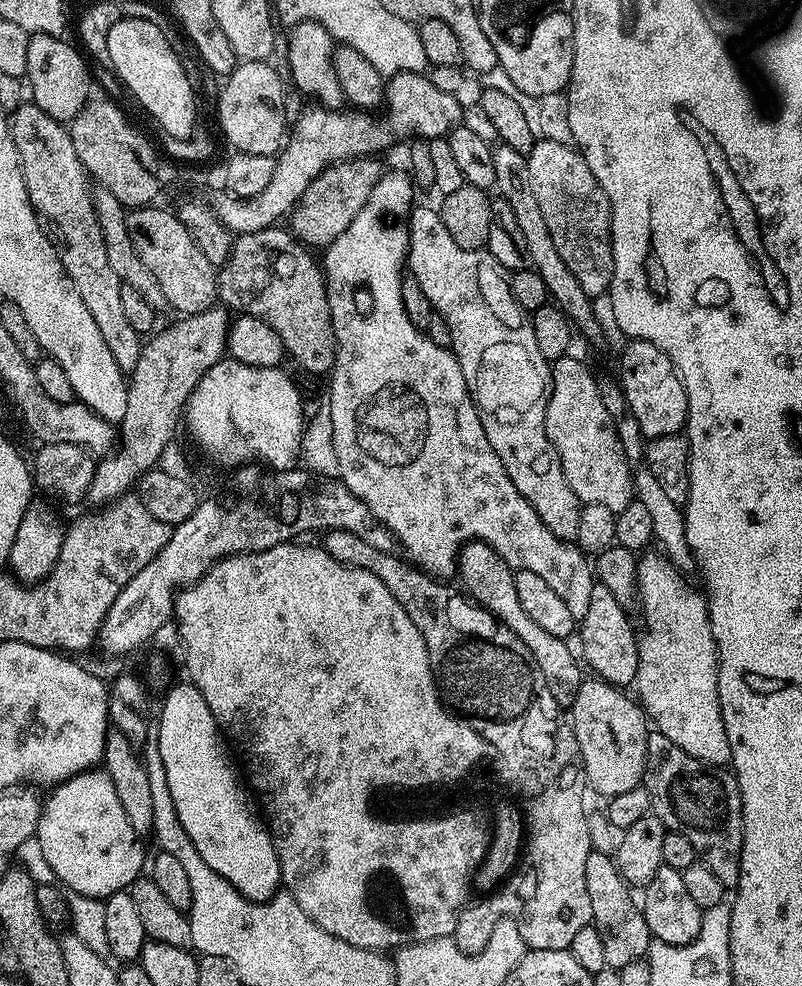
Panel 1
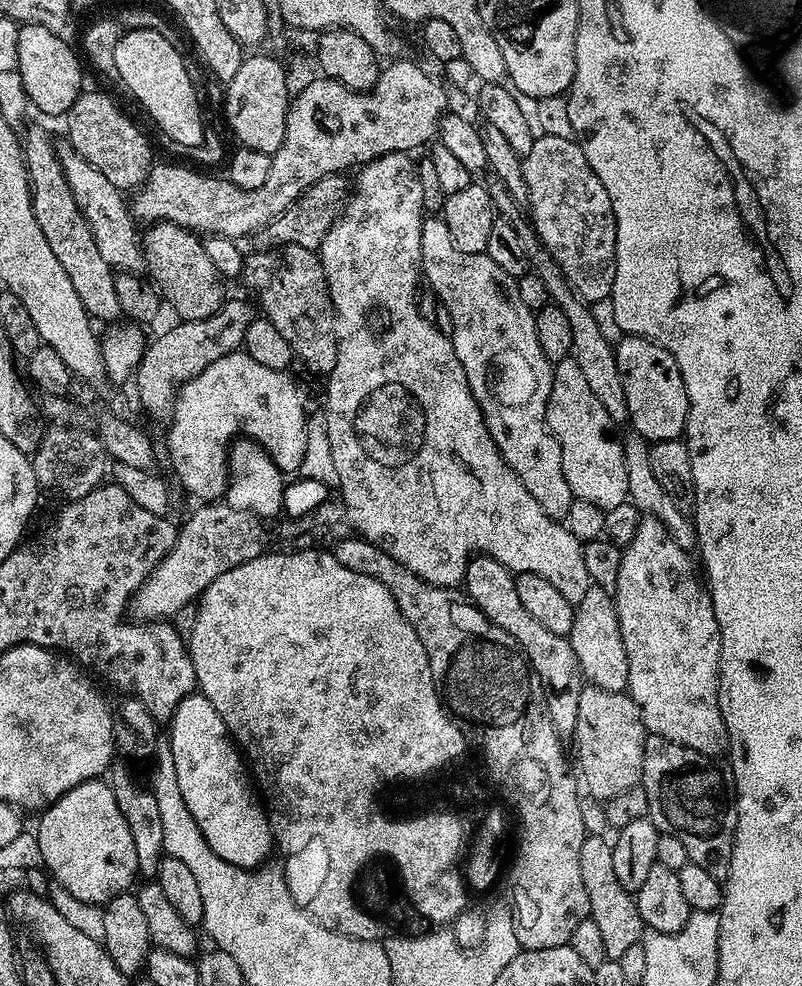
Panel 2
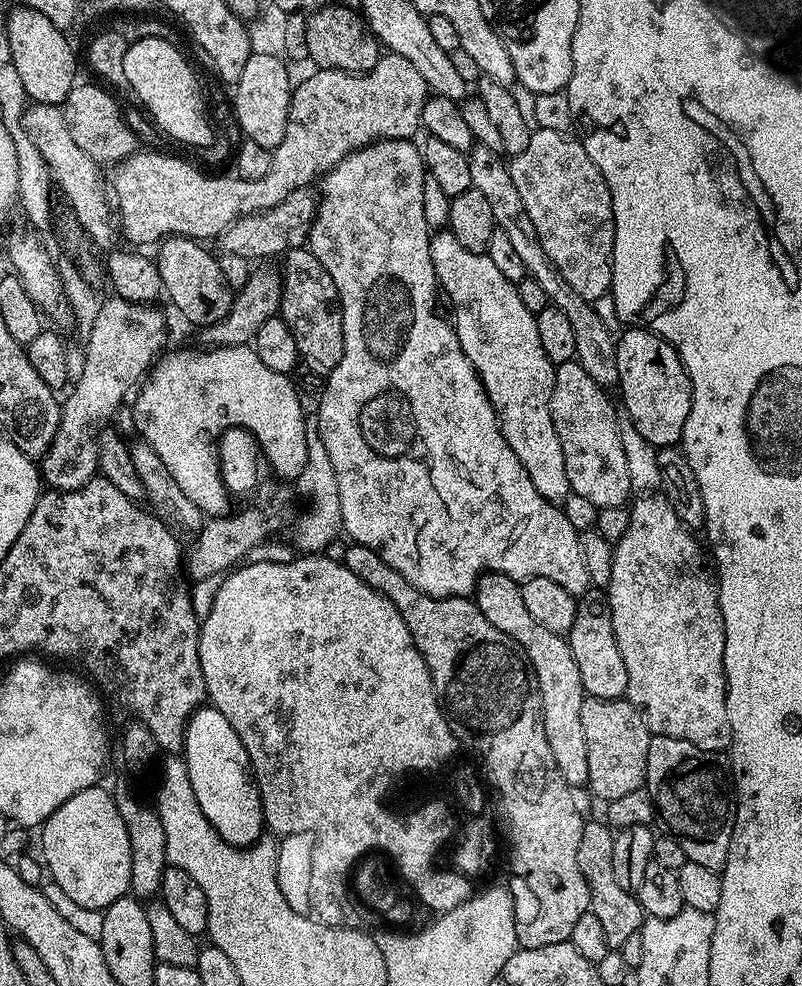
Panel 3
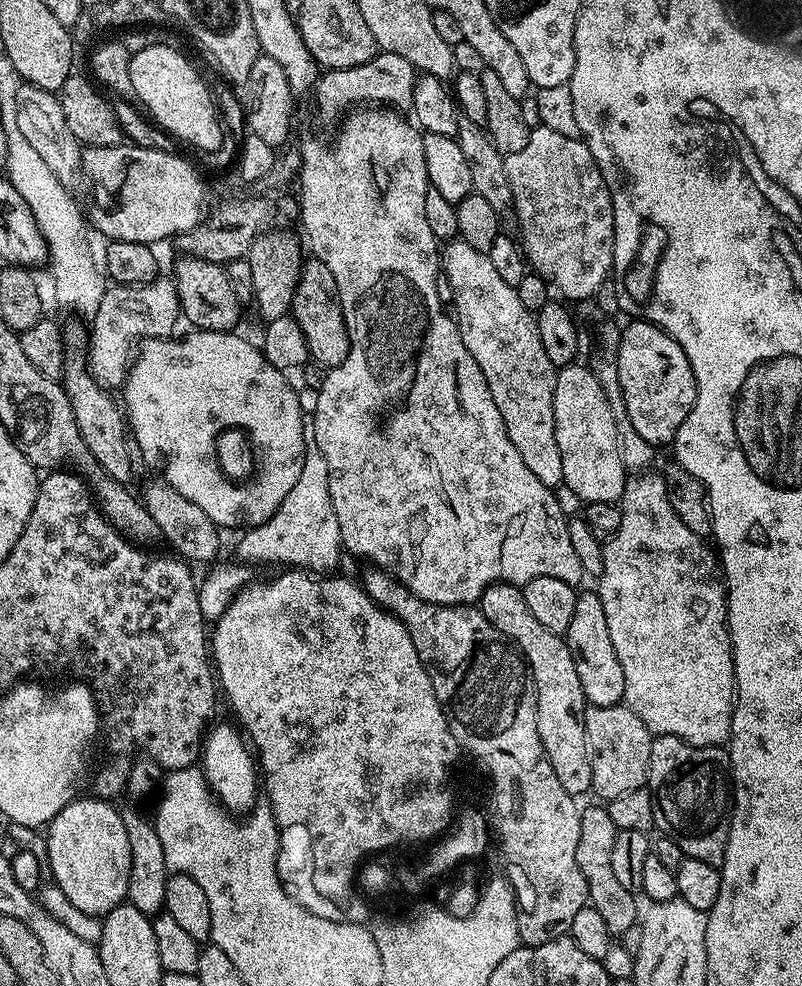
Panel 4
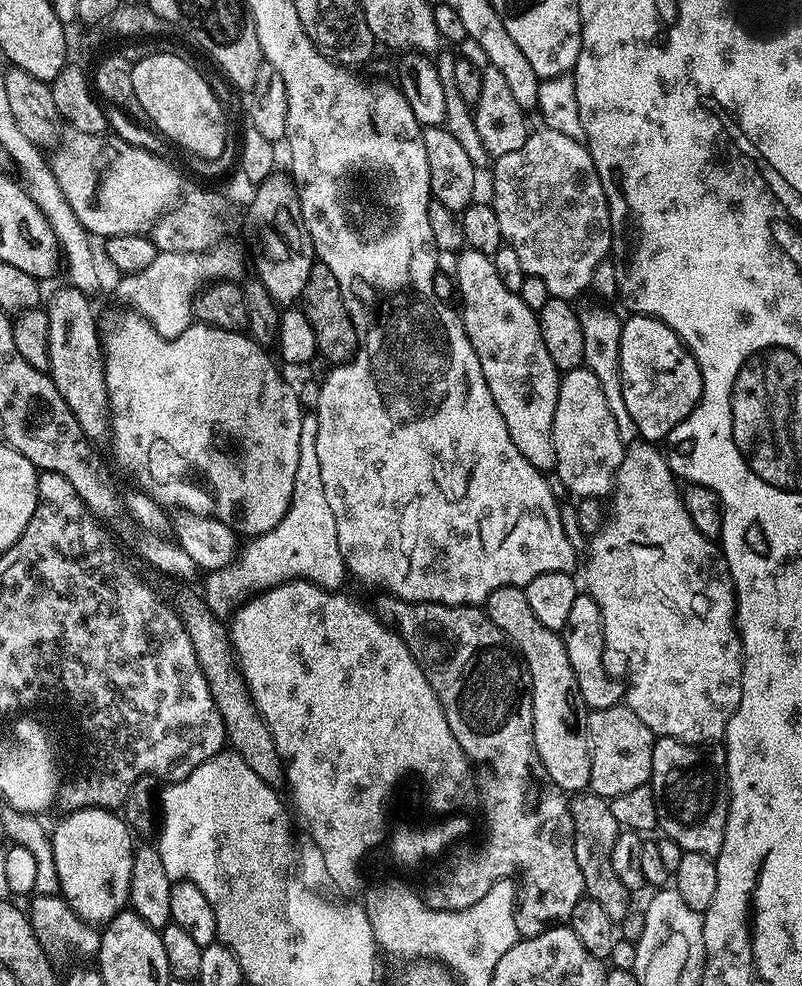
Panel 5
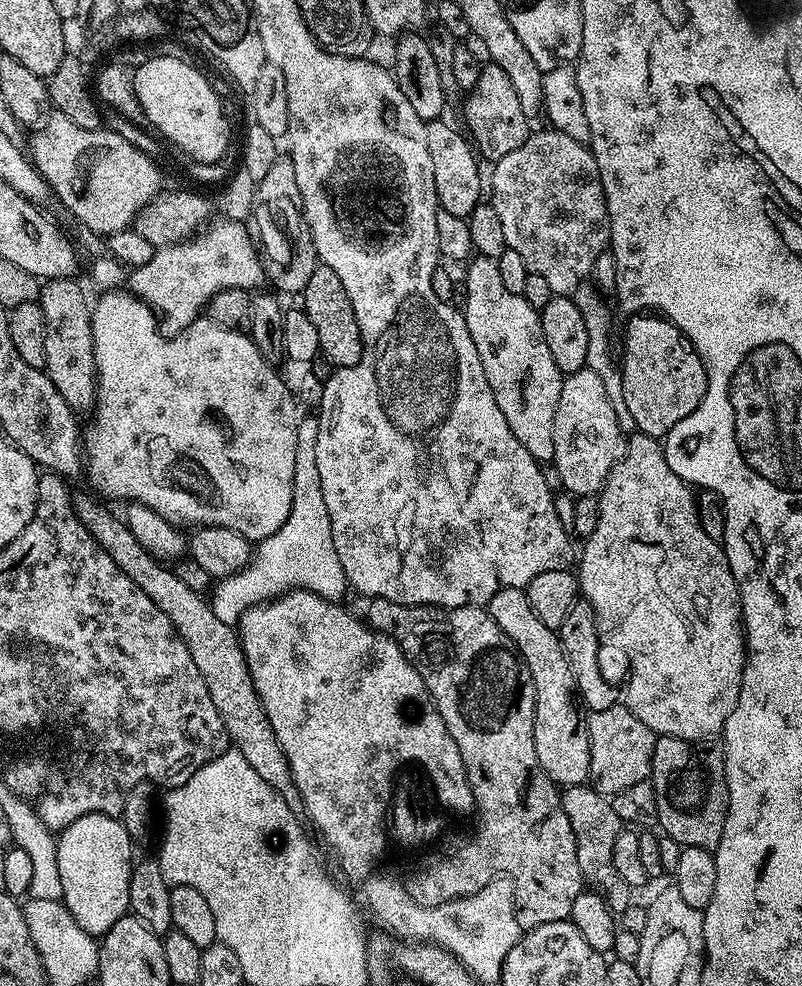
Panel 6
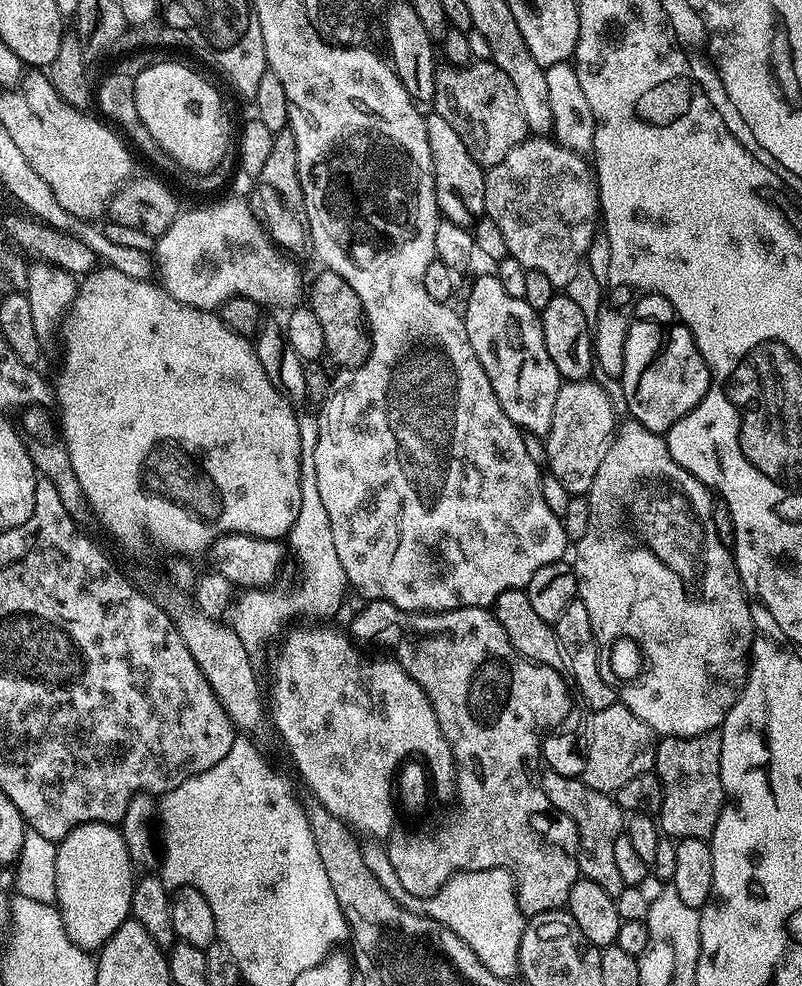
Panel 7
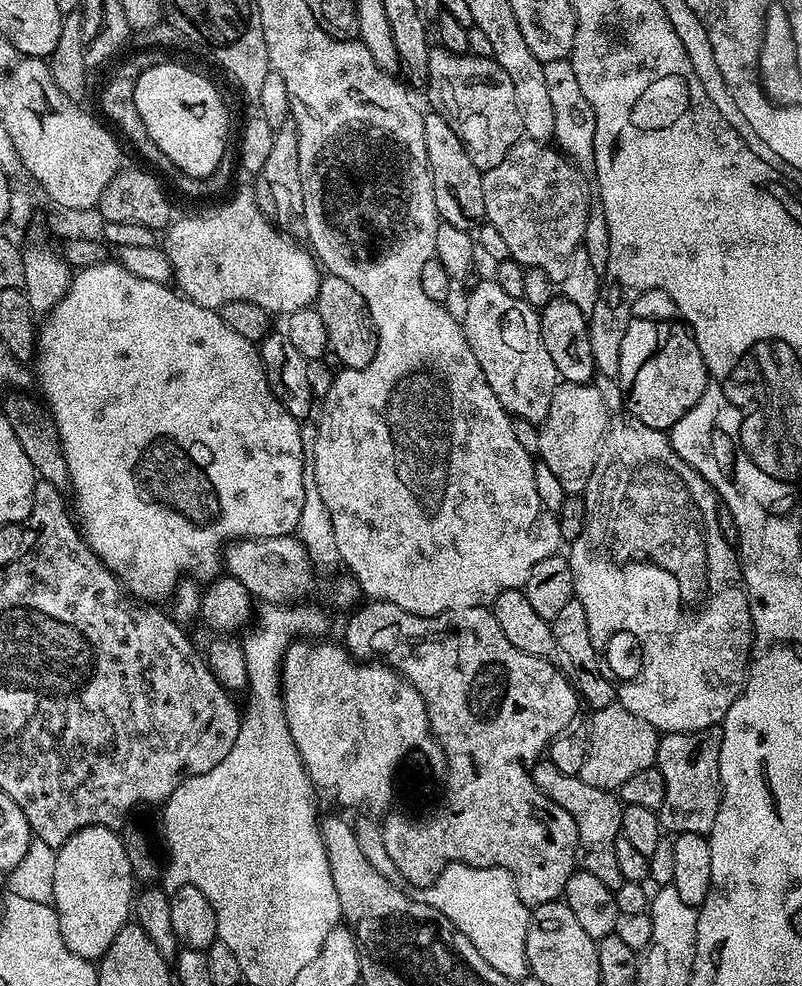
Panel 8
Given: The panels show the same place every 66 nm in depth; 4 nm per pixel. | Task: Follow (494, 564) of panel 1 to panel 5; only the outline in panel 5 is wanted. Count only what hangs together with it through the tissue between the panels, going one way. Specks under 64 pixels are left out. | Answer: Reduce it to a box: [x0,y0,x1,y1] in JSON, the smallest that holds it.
[482,586,590,794]

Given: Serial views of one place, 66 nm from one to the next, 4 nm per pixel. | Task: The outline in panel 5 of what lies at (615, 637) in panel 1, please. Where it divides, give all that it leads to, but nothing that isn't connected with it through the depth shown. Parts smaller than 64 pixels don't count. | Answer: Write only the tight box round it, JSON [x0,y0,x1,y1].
[562,594,626,710]

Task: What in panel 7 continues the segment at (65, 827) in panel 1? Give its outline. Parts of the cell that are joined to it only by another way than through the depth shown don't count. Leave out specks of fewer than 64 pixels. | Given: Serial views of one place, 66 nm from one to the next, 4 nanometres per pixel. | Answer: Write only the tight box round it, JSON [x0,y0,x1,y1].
[55,824,134,950]

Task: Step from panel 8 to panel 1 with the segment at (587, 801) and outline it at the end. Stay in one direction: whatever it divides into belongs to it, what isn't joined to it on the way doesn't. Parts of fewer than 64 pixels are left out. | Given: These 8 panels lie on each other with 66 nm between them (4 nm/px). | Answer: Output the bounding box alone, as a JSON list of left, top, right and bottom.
[586,850,654,969]

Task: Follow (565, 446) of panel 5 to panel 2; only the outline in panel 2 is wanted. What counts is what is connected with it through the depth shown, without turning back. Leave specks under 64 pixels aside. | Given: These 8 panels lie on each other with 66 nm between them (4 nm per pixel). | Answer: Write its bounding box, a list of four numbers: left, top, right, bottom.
[546,358,628,510]

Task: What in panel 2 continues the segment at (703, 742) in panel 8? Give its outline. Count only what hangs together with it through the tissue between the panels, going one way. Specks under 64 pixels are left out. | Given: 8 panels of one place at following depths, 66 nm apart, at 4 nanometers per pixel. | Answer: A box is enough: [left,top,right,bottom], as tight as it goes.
[640,735,736,882]

